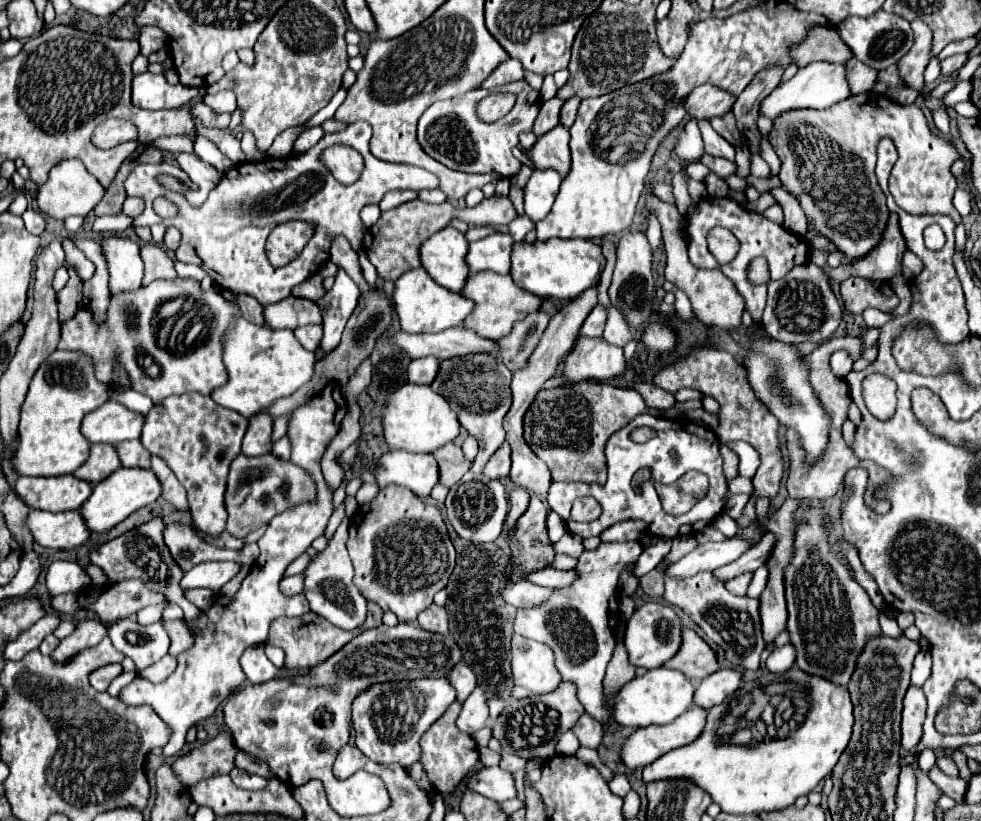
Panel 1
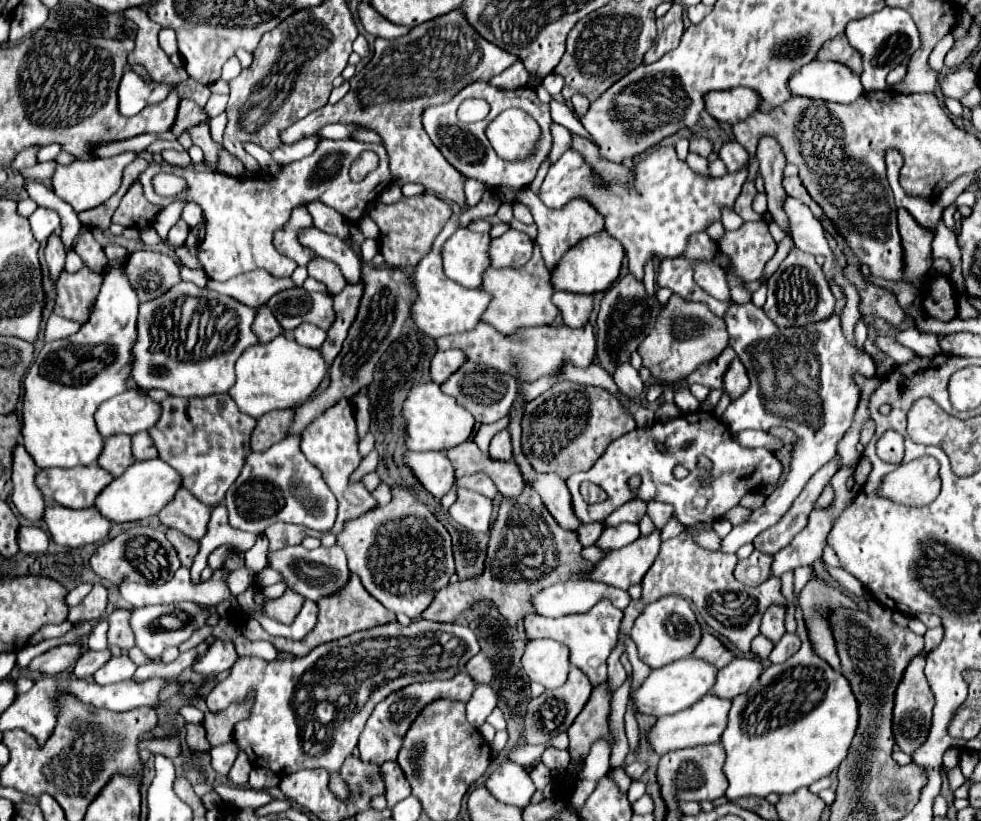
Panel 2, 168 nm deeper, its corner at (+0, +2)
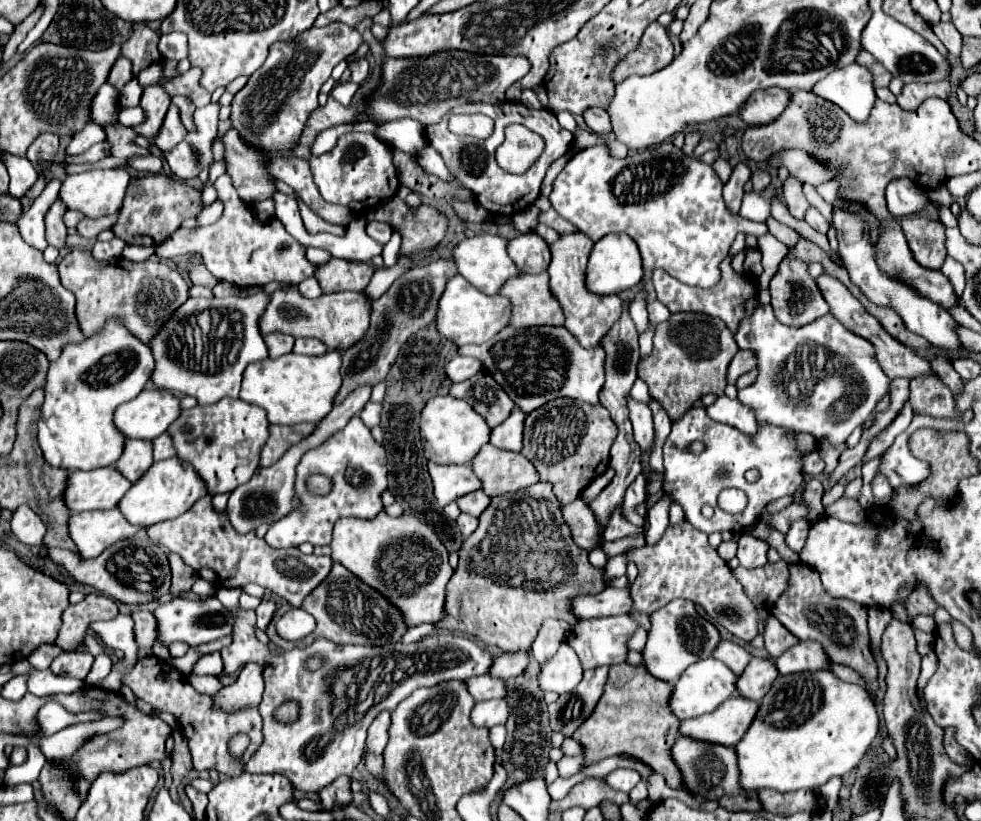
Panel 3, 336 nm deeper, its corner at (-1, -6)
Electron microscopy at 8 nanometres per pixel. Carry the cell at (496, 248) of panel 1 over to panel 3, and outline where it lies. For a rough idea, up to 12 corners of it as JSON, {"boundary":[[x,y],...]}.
{"boundary":[[536,233],[506,249],[522,273],[542,273],[550,249]]}

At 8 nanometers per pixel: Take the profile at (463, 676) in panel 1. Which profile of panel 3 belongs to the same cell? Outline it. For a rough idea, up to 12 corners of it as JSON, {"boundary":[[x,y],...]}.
{"boundary":[[526,651],[498,655],[490,675],[516,677],[528,663]]}

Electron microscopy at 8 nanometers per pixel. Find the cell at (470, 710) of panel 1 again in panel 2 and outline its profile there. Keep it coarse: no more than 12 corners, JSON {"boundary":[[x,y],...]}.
{"boundary":[[479,685],[467,703],[467,721],[481,727],[495,707],[497,695]]}

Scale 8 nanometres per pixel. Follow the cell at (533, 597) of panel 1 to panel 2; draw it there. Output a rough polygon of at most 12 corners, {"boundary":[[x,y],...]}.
{"boundary":[[585,579],[533,597],[539,615],[587,613],[601,599],[625,609],[623,589]]}

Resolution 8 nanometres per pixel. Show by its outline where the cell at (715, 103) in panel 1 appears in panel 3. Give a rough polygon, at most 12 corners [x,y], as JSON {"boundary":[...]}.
{"boundary":[[778,87],[754,91],[738,115],[766,125],[786,109],[790,95]]}

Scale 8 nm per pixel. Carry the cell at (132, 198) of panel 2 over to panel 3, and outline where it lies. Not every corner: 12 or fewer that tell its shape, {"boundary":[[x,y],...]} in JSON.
{"boundary":[[166,175],[128,185],[114,235],[158,245],[200,213],[200,193]]}

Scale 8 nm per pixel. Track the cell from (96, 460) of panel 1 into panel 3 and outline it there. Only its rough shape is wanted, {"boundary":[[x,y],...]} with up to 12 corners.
{"boundary":[[128,439],[116,469],[132,483],[152,465],[152,443]]}

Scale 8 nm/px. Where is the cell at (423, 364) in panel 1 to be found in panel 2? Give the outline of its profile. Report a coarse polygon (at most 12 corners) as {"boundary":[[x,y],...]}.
{"boundary":[[461,349],[437,351],[431,379],[443,383],[467,363]]}

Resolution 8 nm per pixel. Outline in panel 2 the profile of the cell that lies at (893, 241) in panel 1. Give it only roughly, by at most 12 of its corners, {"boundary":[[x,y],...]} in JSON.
{"boundary":[[899,209],[905,273],[925,277],[933,265],[935,235]]}

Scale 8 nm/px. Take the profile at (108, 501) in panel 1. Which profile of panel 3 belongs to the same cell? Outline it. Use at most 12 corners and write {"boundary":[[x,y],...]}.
{"boundary":[[180,459],[154,463],[118,509],[134,525],[180,517],[206,485]]}

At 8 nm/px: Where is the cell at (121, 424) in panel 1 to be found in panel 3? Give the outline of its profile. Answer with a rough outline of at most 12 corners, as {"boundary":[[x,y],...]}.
{"boundary":[[144,389],[114,425],[126,439],[154,439],[180,415],[178,397]]}

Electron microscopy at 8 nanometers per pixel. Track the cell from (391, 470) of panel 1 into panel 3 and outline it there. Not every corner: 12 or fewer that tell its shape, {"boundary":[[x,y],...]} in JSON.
{"boundary":[[436,465],[428,469],[434,497],[442,507],[480,489],[470,465]]}

